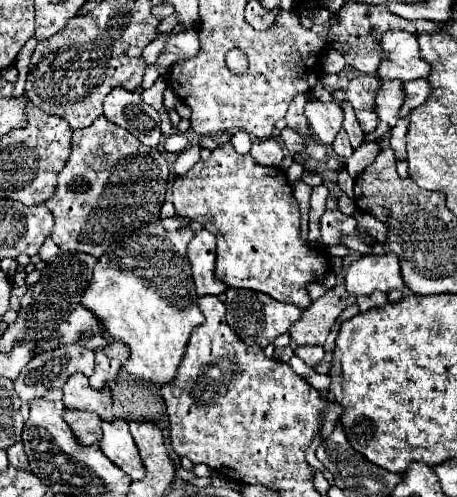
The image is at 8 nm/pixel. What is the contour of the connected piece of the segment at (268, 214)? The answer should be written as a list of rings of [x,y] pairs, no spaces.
[[[231,143],[221,145],[211,153],[207,161],[195,163],[183,177],[173,183],[173,205],[177,217],[197,221],[203,229],[217,237],[217,267],[215,277],[227,287],[243,287],[271,295],[281,303],[293,303],[299,309],[307,309],[311,299],[307,287],[323,281],[331,269],[329,255],[323,249],[311,247],[301,237],[301,213],[299,201],[293,197],[291,185],[283,169],[261,167],[251,155],[241,155]]]

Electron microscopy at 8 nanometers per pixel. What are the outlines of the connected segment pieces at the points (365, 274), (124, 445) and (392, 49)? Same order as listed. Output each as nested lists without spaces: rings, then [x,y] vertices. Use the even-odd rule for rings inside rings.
[[[393,253],[365,255],[349,265],[345,271],[345,285],[351,295],[371,295],[373,291],[389,293],[403,289],[399,261]]]
[[[115,419],[113,423],[103,421],[101,445],[103,445],[105,457],[109,457],[133,481],[141,481],[145,477],[145,467],[139,457],[137,445],[129,433],[127,421],[121,421],[121,419]]]
[[[387,31],[381,39],[385,59],[377,75],[381,79],[401,79],[413,81],[421,77],[429,77],[431,65],[421,59],[419,43],[413,33],[407,31]]]

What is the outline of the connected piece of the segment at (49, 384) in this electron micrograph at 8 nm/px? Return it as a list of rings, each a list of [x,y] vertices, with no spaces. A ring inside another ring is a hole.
[[[67,345],[49,353],[41,353],[33,357],[29,365],[25,365],[25,369],[21,369],[21,375],[15,379],[15,393],[19,395],[21,403],[35,397],[43,397],[45,391],[63,387],[73,373],[83,373],[87,377],[93,375],[93,353],[89,349],[77,349],[77,345]]]

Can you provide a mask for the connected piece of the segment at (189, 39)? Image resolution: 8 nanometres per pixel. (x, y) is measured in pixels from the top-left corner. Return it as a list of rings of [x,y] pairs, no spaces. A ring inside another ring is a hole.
[[[195,28],[172,35],[156,61],[159,63],[159,74],[167,72],[175,62],[196,57],[201,51],[200,43],[198,31]]]

